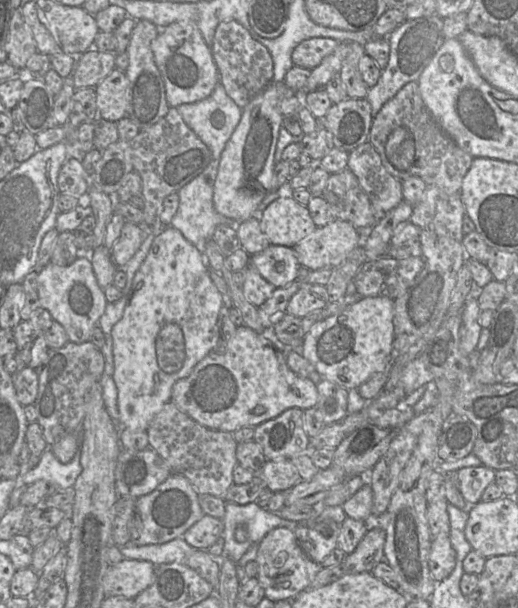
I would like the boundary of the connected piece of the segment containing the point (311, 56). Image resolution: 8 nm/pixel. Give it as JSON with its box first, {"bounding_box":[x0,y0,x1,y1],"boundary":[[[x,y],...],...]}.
{"bounding_box":[292,37,338,70],"boundary":[[[324,37],[304,40],[294,48],[292,62],[298,67],[312,70],[331,54],[338,44],[337,40]]]}

